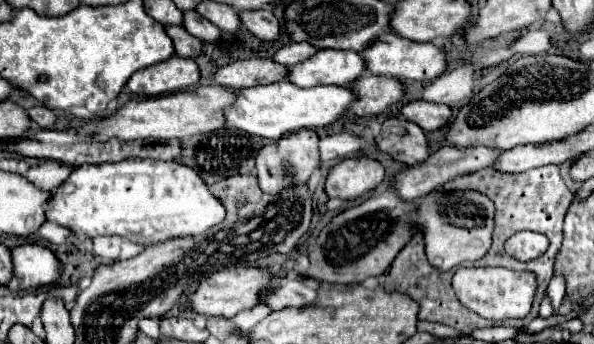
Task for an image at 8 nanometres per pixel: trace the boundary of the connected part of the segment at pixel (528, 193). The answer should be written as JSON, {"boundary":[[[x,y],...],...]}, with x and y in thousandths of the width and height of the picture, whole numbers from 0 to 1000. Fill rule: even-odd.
{"boundary":[[[926,477],[926,483],[899,488],[889,500],[875,500],[875,506],[848,506],[848,500],[815,488],[815,494],[801,494],[795,506],[781,506],[774,517],[754,529],[747,547],[751,552],[764,552],[764,547],[808,552],[808,558],[822,564],[822,576],[828,576],[828,587],[835,593],[835,663],[832,663],[828,721],[815,750],[808,750],[798,767],[801,773],[845,773],[845,779],[859,779],[859,785],[886,785],[886,791],[896,791],[902,802],[906,855],[899,860],[899,884],[896,884],[892,913],[879,930],[855,930],[855,942],[865,936],[859,948],[889,948],[906,919],[909,872],[919,849],[926,808],[933,802],[933,756],[936,756],[936,738],[943,733],[943,715],[946,715],[946,645],[949,645],[949,628],[956,616],[956,599],[966,581],[966,564],[956,552],[956,541],[949,535],[949,523],[943,512],[943,488]],[[875,669],[896,669],[896,674],[916,680],[926,698],[926,721],[912,744],[889,756],[889,762],[875,762],[875,756],[855,744],[848,733],[848,703],[852,703],[852,692],[859,692],[862,680],[869,680]]]}

